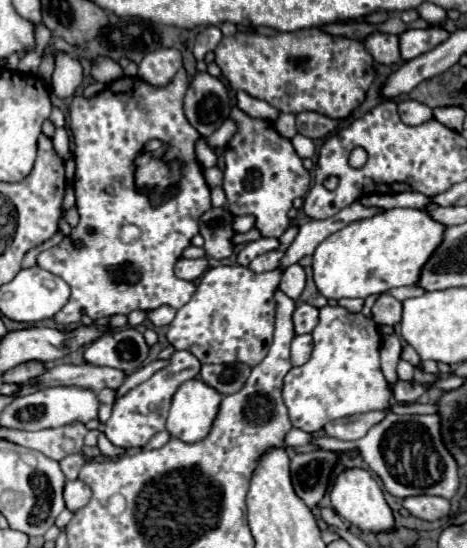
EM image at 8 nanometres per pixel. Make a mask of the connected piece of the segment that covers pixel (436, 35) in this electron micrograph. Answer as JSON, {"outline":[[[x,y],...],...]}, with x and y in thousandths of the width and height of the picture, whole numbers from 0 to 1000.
{"outline":[[[914,51],[914,55],[872,55],[854,66],[859,106],[880,109],[944,80],[961,62],[949,51]]]}

